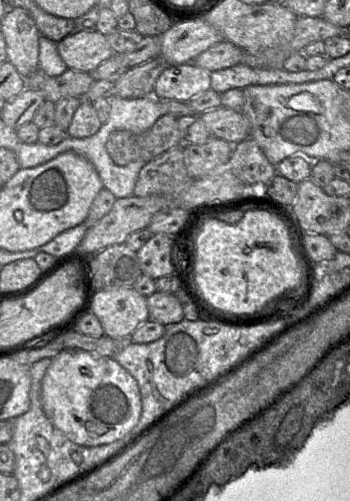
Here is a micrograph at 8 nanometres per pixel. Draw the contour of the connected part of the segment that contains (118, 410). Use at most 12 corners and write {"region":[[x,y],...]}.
{"region":[[62,350],[41,383],[52,425],[84,447],[125,437],[141,414],[114,358]]}

